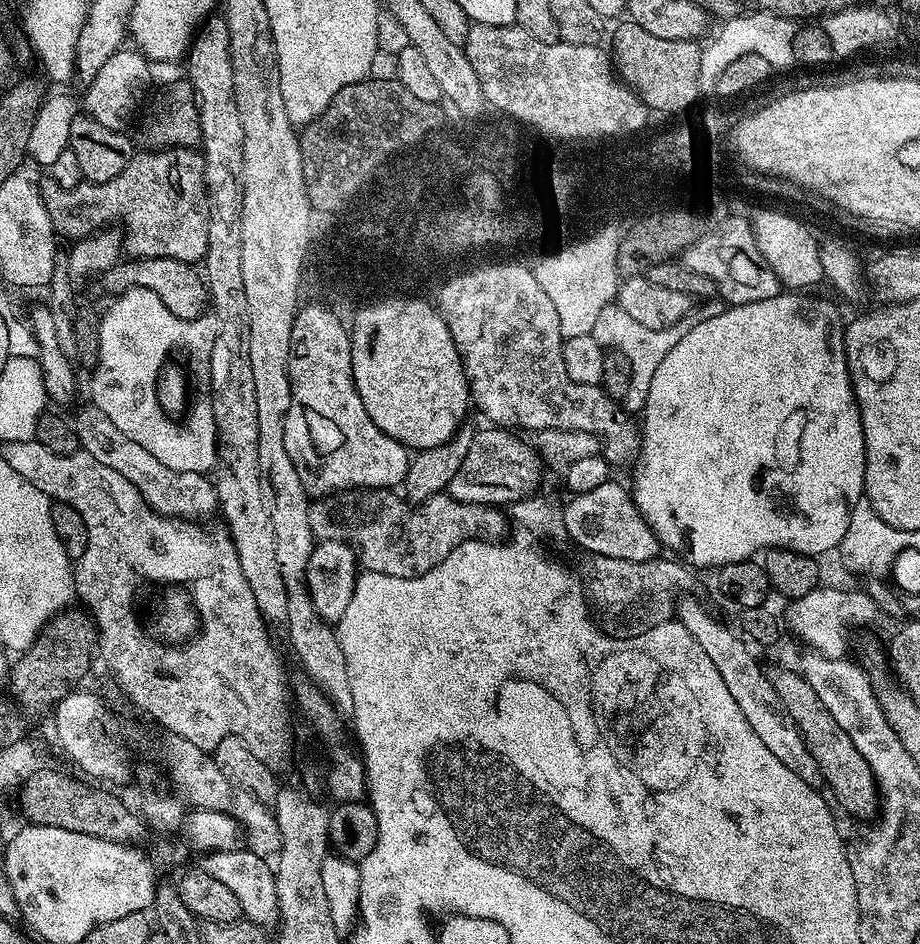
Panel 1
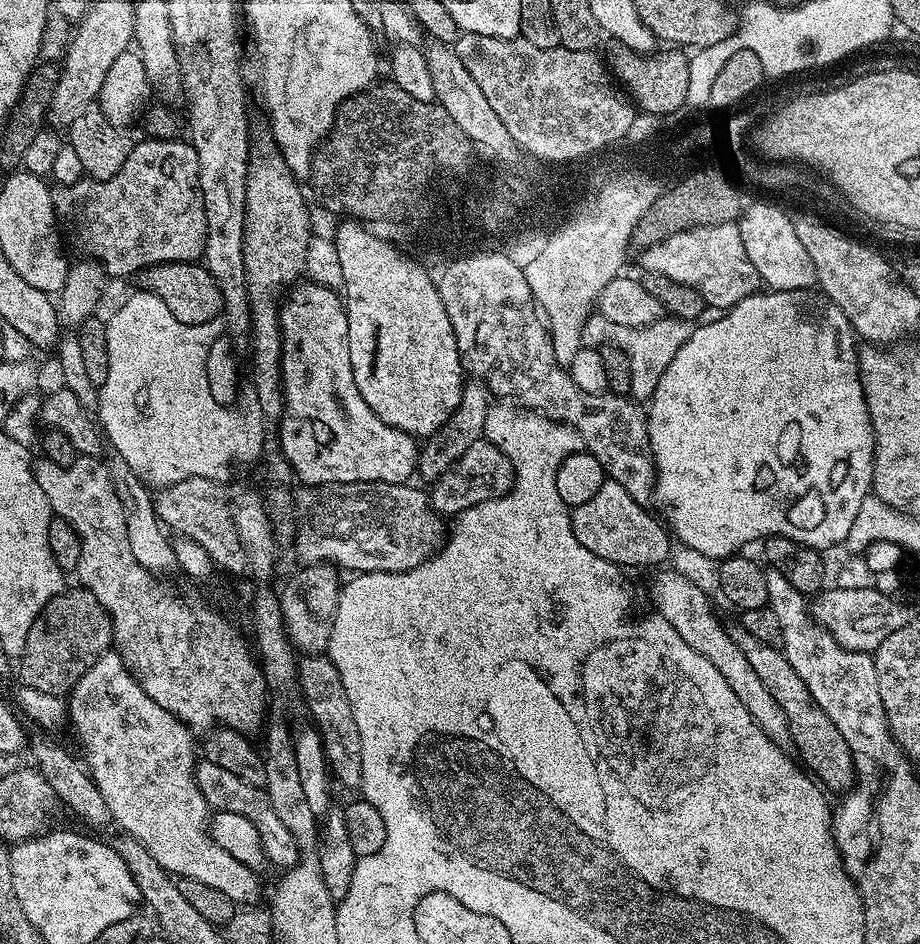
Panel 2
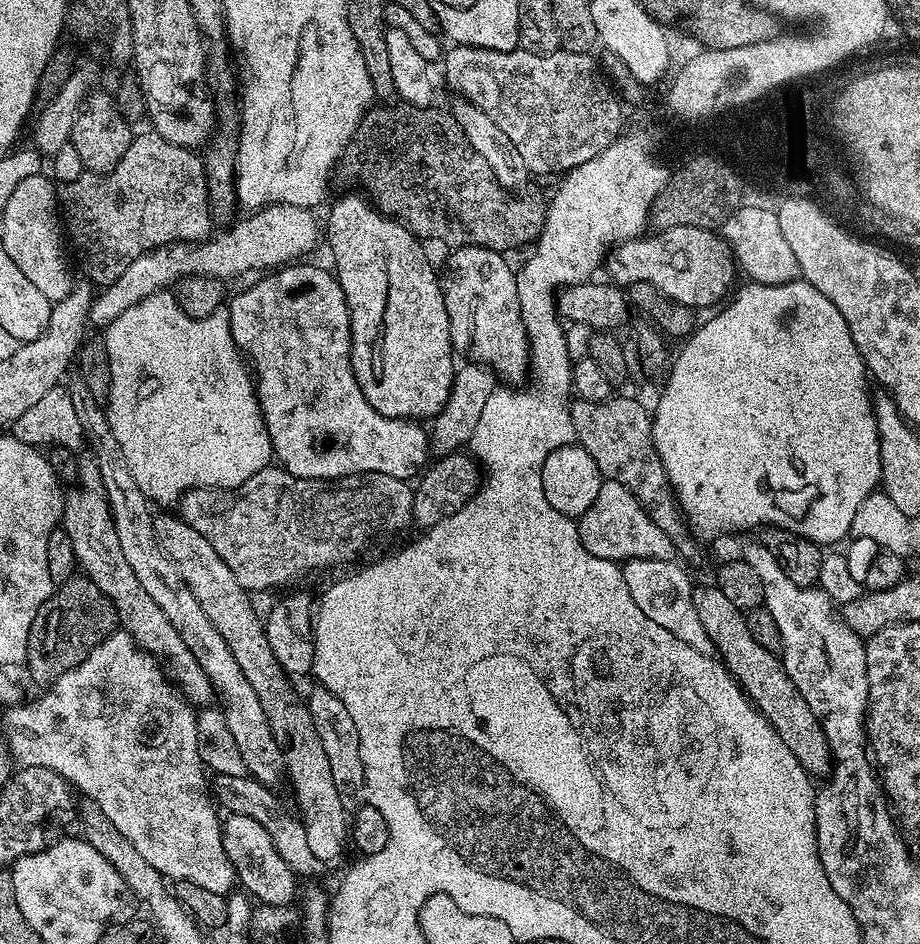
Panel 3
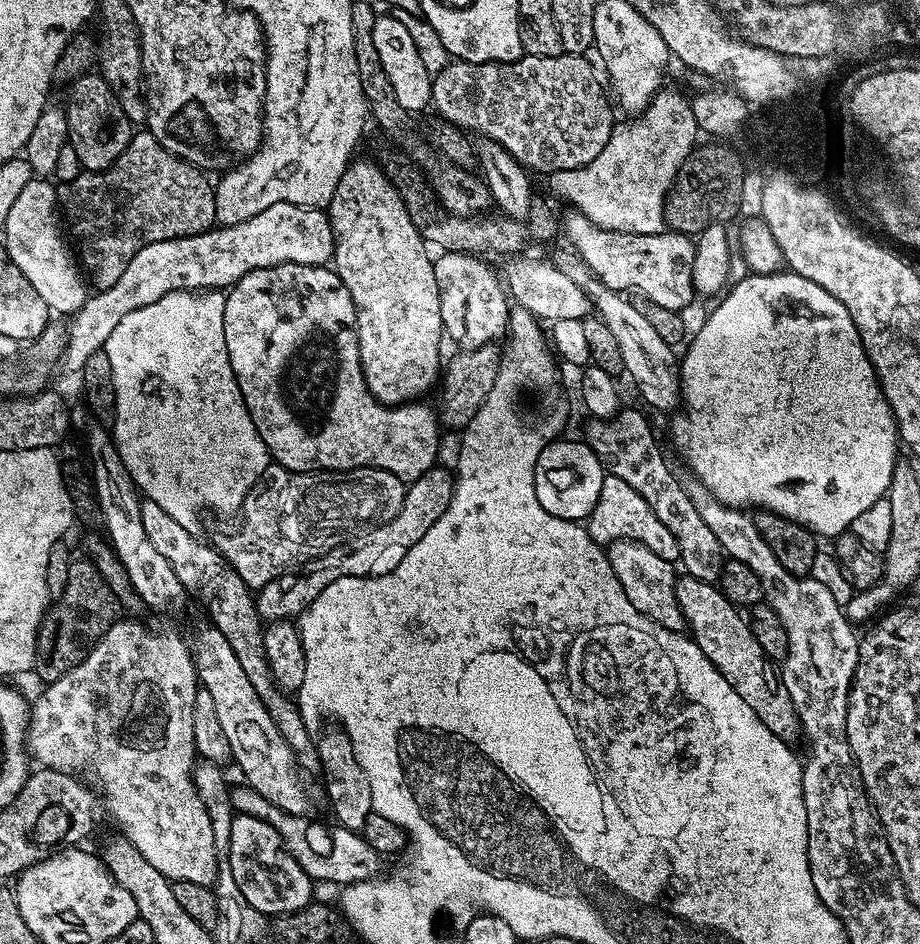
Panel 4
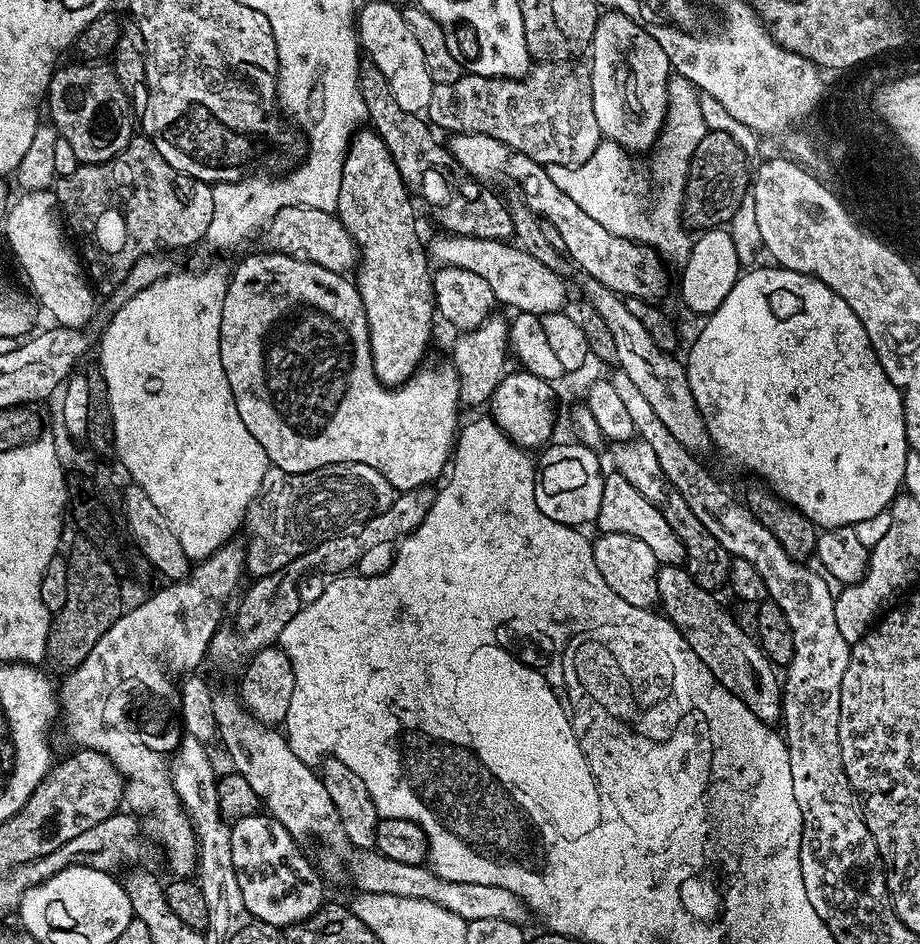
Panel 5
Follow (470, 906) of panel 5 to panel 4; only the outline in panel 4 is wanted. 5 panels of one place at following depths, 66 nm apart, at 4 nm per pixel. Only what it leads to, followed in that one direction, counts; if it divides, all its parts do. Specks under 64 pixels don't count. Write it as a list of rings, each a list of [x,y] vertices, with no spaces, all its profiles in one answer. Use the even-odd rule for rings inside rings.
[[[238,784],[229,791],[232,809],[235,813],[243,816],[261,818],[264,822],[269,822],[282,838],[286,850],[294,858],[302,870],[306,871],[308,877],[314,882],[336,882],[338,886],[353,884],[358,881],[368,880],[379,875],[381,871],[381,853],[369,846],[364,836],[360,832],[348,831],[345,828],[337,827],[334,834],[334,850],[330,854],[318,854],[314,851],[311,842],[308,840],[308,822],[305,816],[287,814],[284,810],[267,801],[262,794],[245,784]]]

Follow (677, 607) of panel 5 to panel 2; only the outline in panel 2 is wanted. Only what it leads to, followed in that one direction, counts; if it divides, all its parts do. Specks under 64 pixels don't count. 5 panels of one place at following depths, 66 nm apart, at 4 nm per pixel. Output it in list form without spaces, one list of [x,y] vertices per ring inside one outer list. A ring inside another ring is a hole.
[[[739,626],[733,627],[730,633],[746,656],[746,662],[750,662],[751,669],[758,674],[766,690],[770,690],[774,702],[778,702],[778,706],[782,708],[782,714],[786,714],[786,726],[792,739],[791,747],[796,748],[795,755],[799,763],[823,787],[825,784],[829,793],[847,793],[854,783],[850,748],[846,746],[842,734],[838,734],[838,726],[834,726],[834,722],[830,722],[830,718],[826,718],[824,711],[813,702],[810,690],[806,690],[806,682],[802,682],[802,678],[794,674],[794,666],[790,666],[780,648],[771,648],[766,646],[766,642],[758,642],[758,638],[750,638],[750,634],[746,634],[746,630]]]

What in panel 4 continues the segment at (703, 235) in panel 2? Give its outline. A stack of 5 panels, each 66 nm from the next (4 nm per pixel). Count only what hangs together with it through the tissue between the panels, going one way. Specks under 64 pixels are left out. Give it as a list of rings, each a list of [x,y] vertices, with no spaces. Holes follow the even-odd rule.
[[[569,211],[569,216],[562,220],[562,230],[568,234],[568,240],[576,247],[575,255],[586,262],[586,266],[610,290],[625,294],[645,296],[647,300],[658,302],[658,306],[666,306],[666,310],[683,313],[684,307],[694,297],[692,286],[692,267],[696,245],[691,235],[682,232],[665,230],[658,234],[630,234],[629,232],[615,232],[600,228],[590,222],[581,212]]]

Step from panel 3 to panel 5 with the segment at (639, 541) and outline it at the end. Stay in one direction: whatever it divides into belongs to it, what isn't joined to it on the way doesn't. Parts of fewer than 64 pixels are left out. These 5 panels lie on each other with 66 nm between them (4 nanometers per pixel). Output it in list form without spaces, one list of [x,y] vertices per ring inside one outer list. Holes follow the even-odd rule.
[[[615,470],[609,471],[604,477],[602,502],[596,511],[594,524],[600,532],[630,534],[630,538],[642,538],[642,542],[646,542],[646,546],[654,550],[654,558],[661,565],[685,563],[682,538],[678,538],[678,534],[670,530],[670,522],[662,518],[658,506],[653,506],[647,498],[642,498],[642,494],[638,494],[638,490],[634,490],[634,486],[630,486],[630,482],[626,482],[626,478],[622,478],[622,474]]]

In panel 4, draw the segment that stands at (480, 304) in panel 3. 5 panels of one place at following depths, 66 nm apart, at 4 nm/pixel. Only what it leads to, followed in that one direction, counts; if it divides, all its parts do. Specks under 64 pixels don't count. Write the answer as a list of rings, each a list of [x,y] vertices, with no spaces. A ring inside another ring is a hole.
[[[444,252],[434,260],[434,278],[438,282],[444,330],[447,339],[460,344],[456,346],[461,349],[493,343],[497,339],[495,336],[508,324],[507,318],[494,305],[488,304],[492,300],[492,287],[498,284],[498,280],[492,277],[491,270],[483,262],[477,255],[461,252]]]

